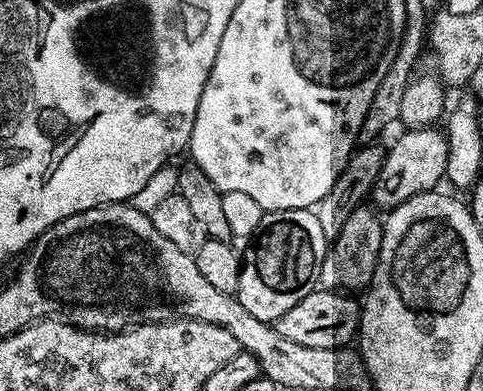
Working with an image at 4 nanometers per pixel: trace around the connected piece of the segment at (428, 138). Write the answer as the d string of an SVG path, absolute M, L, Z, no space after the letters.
M414 127L400 132L402 135L388 145L382 162L381 175L375 181L371 199L378 208L392 209L403 201L415 197L424 191L434 190L437 182L445 179L447 169L447 141L444 130L432 127Z

